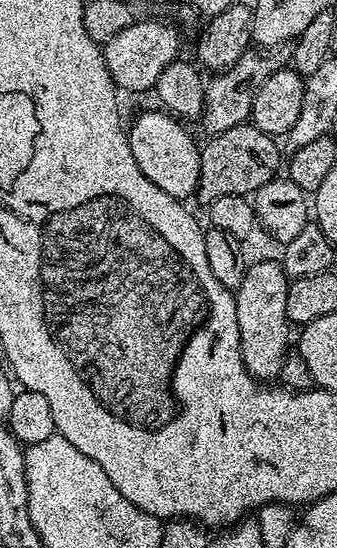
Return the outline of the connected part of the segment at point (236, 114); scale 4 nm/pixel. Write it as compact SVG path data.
M268 48L263 52L249 52L243 54L229 70L217 73L213 82L205 85L205 104L202 115L205 135L221 134L235 126L243 126L252 117L254 96L270 80L276 70L283 70L291 63L292 51L288 48Z

